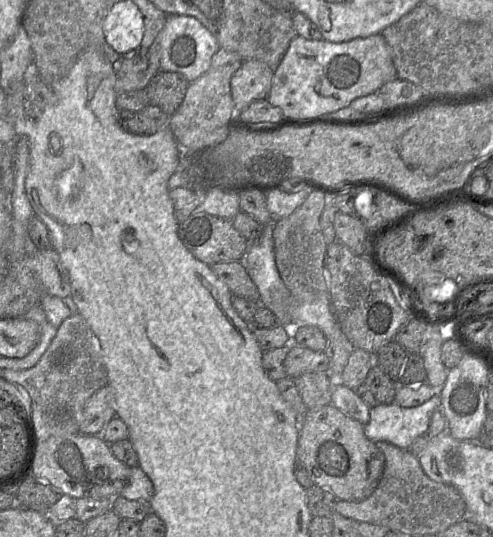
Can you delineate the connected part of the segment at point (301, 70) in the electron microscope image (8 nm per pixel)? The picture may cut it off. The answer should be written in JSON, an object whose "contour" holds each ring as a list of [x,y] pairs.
{"contour":[[[380,33],[341,43],[308,40],[297,35],[273,71],[266,99],[279,107],[284,116],[314,117],[347,107],[354,99],[376,93],[382,85],[395,79],[392,50]]]}

